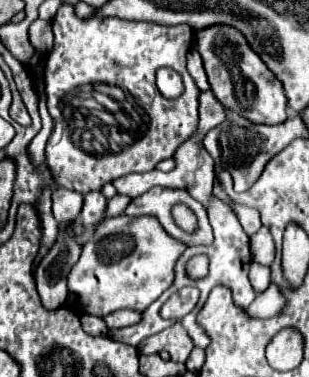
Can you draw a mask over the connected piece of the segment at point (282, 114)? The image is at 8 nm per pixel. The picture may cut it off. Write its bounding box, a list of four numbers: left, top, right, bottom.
[195,26,287,124]

